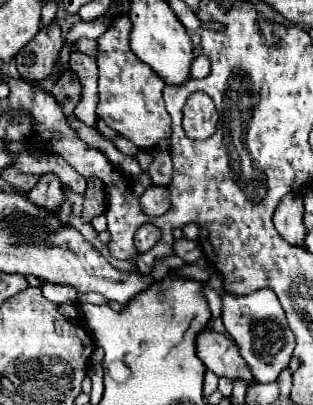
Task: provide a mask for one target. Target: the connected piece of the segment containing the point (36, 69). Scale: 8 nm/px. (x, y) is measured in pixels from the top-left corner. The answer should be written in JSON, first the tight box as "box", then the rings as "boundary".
{"box":[16,19,64,81],"boundary":[[[56,19],[50,25],[40,27],[36,37],[26,47],[22,47],[22,51],[16,53],[16,65],[20,77],[36,81],[48,77],[54,69],[62,45],[64,45],[62,29],[56,23]]]}

